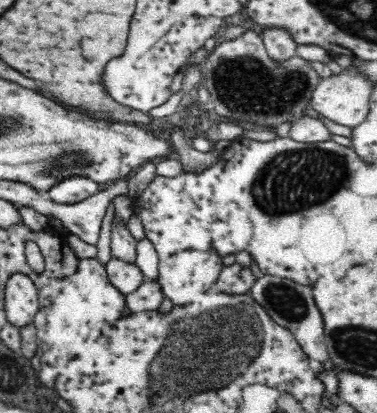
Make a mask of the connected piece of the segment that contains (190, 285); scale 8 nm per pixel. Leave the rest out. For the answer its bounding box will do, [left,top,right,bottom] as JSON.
[156,250,222,307]

